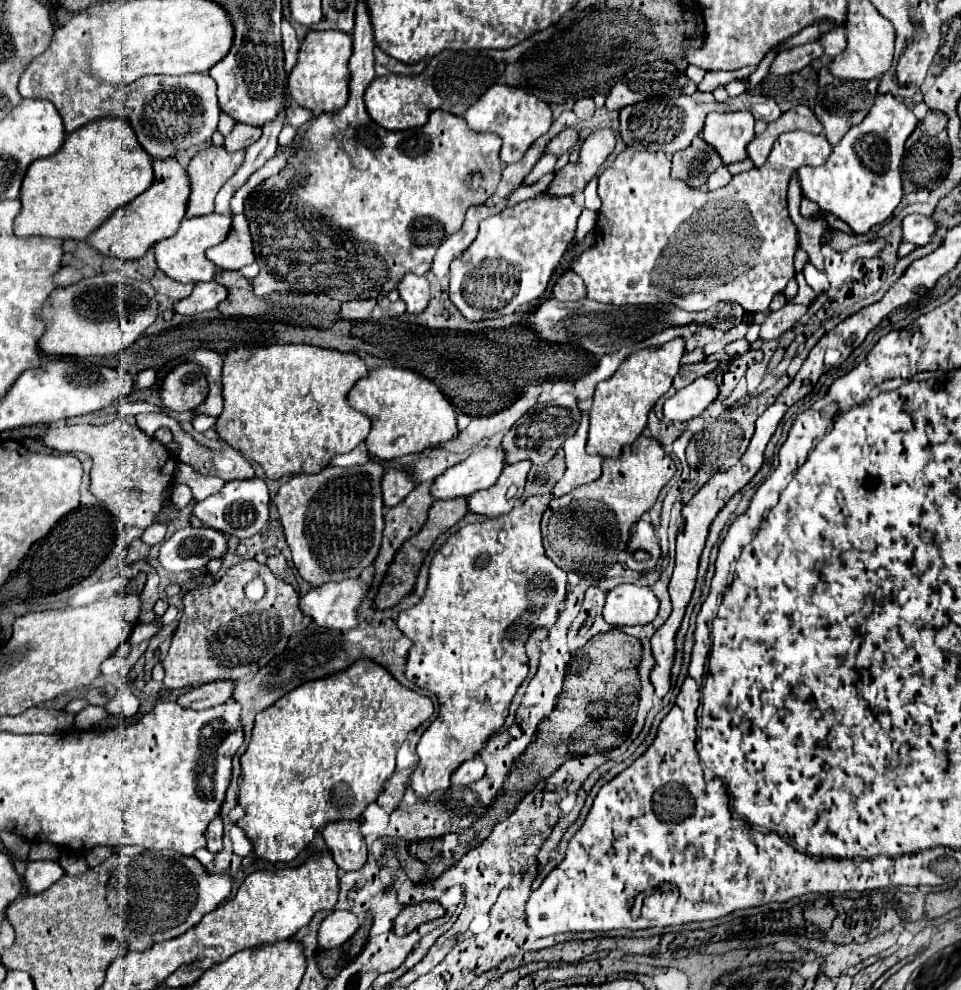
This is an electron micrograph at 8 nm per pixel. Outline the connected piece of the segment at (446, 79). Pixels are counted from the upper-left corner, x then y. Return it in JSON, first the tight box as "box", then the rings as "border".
{"box":[364,29,554,131],"border":[[[546,29],[534,35],[530,41],[524,41],[510,49],[484,49],[484,51],[442,51],[428,61],[424,71],[414,77],[402,75],[382,75],[376,77],[364,95],[366,109],[370,117],[384,129],[404,131],[412,127],[422,127],[432,109],[442,109],[452,115],[464,115],[464,111],[478,101],[478,97],[490,89],[498,77],[504,73],[506,65],[516,61],[528,47],[538,41],[544,41],[552,35],[554,29]]]}

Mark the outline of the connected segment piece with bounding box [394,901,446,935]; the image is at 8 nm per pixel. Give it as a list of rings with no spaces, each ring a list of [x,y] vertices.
[[[420,901],[414,905],[406,905],[398,917],[394,919],[394,933],[396,935],[408,935],[410,931],[414,931],[418,925],[442,917],[446,911],[438,901]]]

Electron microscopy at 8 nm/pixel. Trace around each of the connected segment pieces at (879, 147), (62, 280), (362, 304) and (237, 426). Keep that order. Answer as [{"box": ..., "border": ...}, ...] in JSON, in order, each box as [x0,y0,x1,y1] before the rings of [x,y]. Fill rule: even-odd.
[{"box":[798,95,918,235],"border":[[[878,95],[876,103],[872,105],[872,109],[864,117],[864,121],[854,125],[832,147],[832,153],[830,153],[830,157],[828,157],[828,161],[824,165],[820,165],[820,167],[810,167],[810,165],[800,167],[798,181],[800,181],[802,195],[806,199],[818,203],[822,211],[842,219],[844,223],[848,223],[850,229],[856,235],[864,235],[874,225],[884,223],[894,213],[894,209],[898,207],[900,197],[902,197],[900,161],[902,161],[902,155],[904,155],[904,143],[910,137],[910,133],[916,129],[916,123],[918,123],[918,119],[914,117],[914,113],[904,103],[896,101],[892,95]]]},{"box":[54,267,82,287],"border":[[[62,267],[58,271],[58,275],[54,275],[54,281],[58,287],[66,287],[66,285],[72,285],[72,283],[78,283],[82,279],[82,271],[76,269],[76,267]]]},{"box":[342,299,376,321],"border":[[[356,299],[356,301],[346,301],[342,303],[342,319],[352,319],[352,321],[362,321],[368,319],[372,309],[376,305],[376,299]]]},{"box":[214,343,370,479],"border":[[[304,343],[268,345],[256,347],[254,351],[244,347],[228,349],[222,361],[224,411],[218,415],[214,427],[222,441],[242,451],[246,459],[260,463],[268,479],[318,473],[328,465],[332,455],[350,453],[366,439],[370,431],[370,419],[348,407],[346,399],[354,383],[366,373],[368,367],[356,353],[342,353]]]}]

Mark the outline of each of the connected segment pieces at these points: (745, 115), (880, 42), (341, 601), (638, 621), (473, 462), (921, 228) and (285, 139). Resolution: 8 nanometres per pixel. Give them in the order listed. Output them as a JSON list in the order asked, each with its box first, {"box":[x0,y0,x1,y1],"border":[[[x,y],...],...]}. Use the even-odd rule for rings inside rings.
[{"box":[702,111,754,165],"border":[[[750,111],[708,113],[702,137],[722,157],[726,165],[746,159],[746,145],[754,137],[754,117]]]},{"box":[828,1,894,79],"border":[[[860,1],[860,3],[850,3],[848,13],[846,13],[846,25],[848,33],[848,45],[846,49],[832,57],[828,71],[838,77],[838,79],[874,79],[880,77],[884,71],[890,69],[892,65],[892,53],[894,53],[894,27],[884,19],[870,1]]]},{"box":[300,579,368,629],"border":[[[344,579],[340,583],[324,583],[300,595],[300,611],[314,619],[320,627],[354,629],[356,607],[360,605],[368,585],[360,579]]]},{"box":[604,583,658,625],"border":[[[634,583],[616,585],[604,605],[604,621],[610,625],[646,625],[652,623],[658,613],[658,599],[650,587]]]},{"box":[430,446,504,501],"border":[[[476,446],[468,459],[452,465],[434,479],[430,495],[436,501],[466,497],[494,485],[502,469],[504,455],[500,446]]]},{"box":[902,215,934,245],"border":[[[908,215],[902,221],[902,241],[912,245],[926,245],[934,235],[934,223],[924,215]]]},{"box":[278,124,298,146],"border":[[[284,124],[282,131],[278,136],[278,143],[280,146],[286,146],[290,144],[297,136],[298,129],[291,125]]]}]

